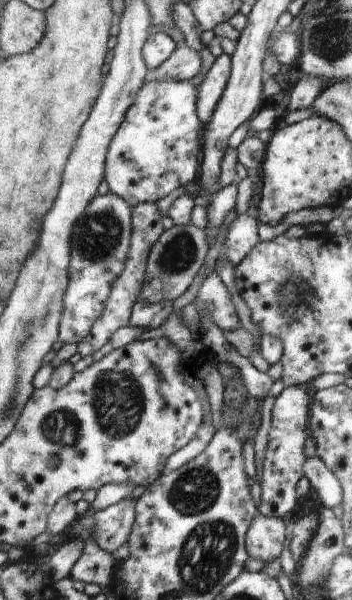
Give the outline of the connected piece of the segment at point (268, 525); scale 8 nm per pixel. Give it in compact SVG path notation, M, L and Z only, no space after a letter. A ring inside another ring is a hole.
M258 513L246 534L245 548L251 557L266 564L278 559L286 541L286 526L282 518Z

